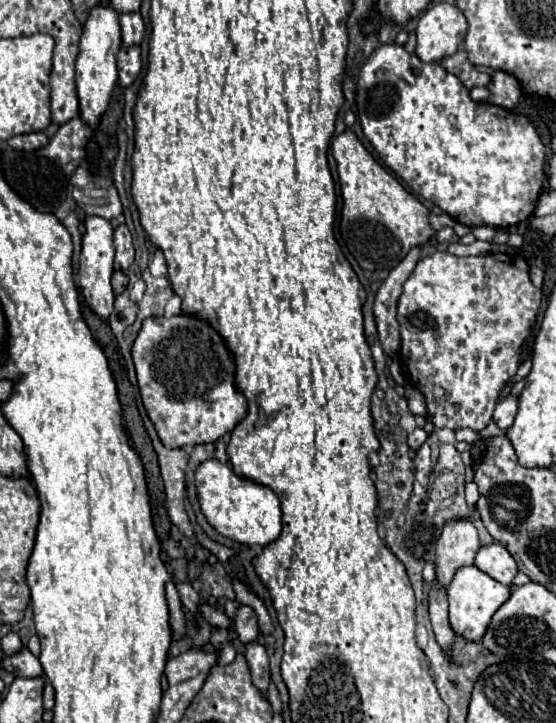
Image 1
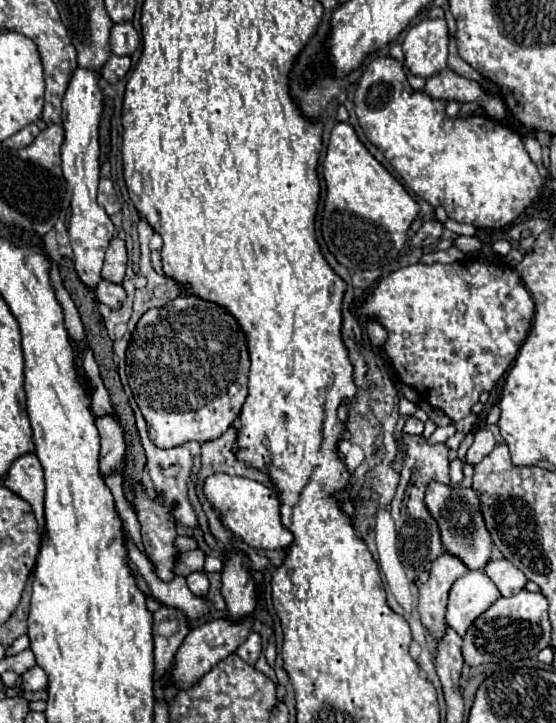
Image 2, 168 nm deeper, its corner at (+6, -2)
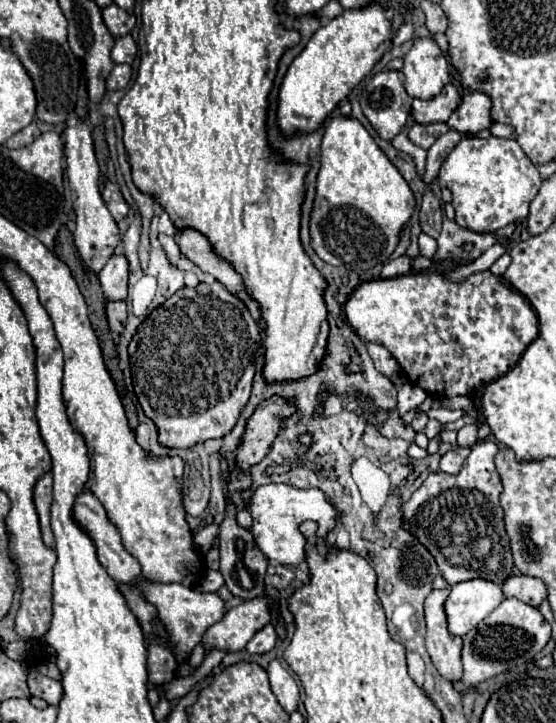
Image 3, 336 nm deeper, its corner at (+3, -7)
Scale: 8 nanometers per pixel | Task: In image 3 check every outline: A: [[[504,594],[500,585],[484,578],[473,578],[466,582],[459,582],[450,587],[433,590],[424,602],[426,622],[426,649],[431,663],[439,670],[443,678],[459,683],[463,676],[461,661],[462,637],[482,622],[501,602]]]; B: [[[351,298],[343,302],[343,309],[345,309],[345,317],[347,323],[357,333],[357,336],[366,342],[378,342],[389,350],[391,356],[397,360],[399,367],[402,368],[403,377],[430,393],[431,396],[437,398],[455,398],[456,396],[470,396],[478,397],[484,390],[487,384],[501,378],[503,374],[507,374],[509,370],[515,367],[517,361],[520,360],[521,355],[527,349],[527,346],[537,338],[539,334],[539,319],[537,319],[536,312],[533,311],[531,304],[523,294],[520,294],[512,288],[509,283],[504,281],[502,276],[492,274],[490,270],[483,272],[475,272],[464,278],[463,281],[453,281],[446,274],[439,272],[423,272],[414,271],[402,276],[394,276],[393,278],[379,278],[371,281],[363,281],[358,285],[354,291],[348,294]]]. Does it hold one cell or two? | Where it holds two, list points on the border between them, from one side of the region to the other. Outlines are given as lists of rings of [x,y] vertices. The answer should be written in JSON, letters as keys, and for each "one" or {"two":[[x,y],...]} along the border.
{"A":{"two":[[452,587],[444,601],[444,611],[448,629],[461,637]]},"B":"one"}

